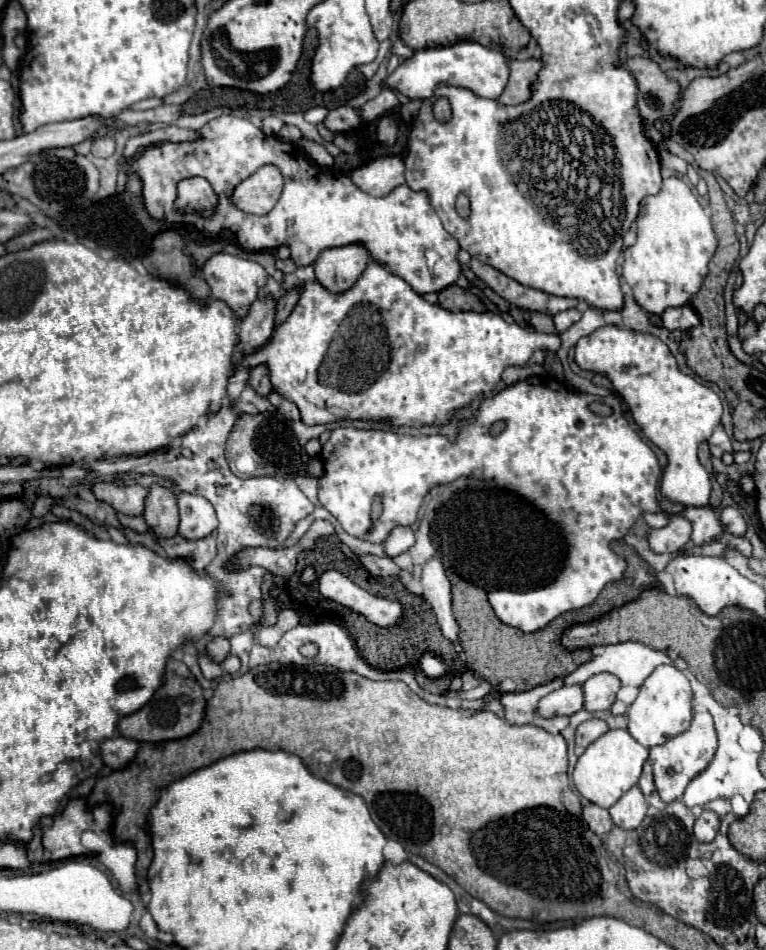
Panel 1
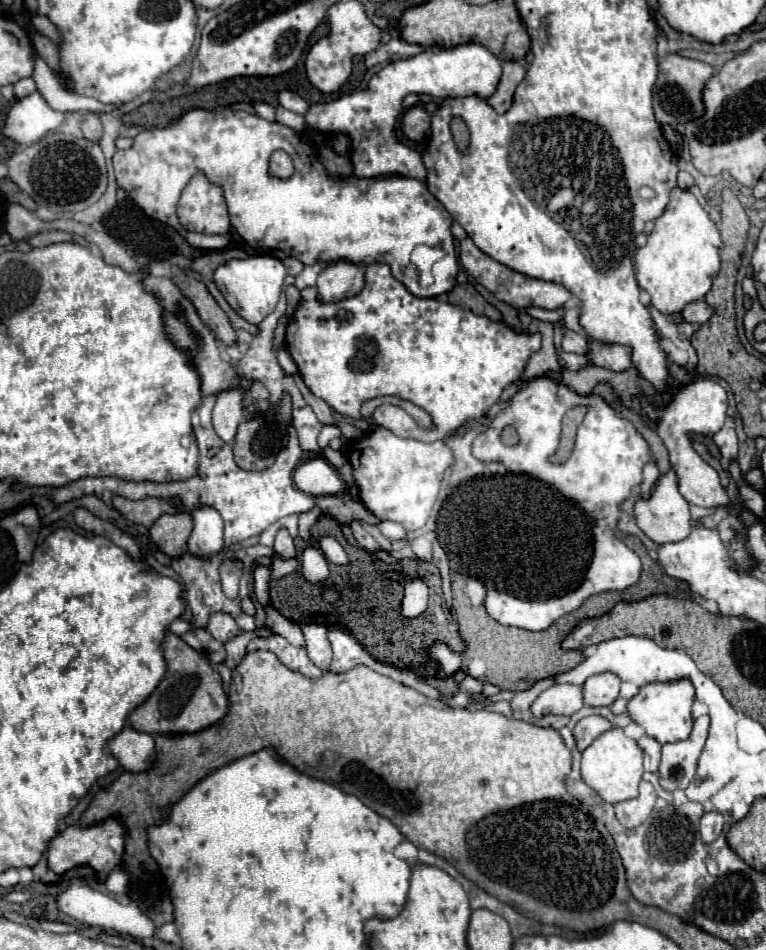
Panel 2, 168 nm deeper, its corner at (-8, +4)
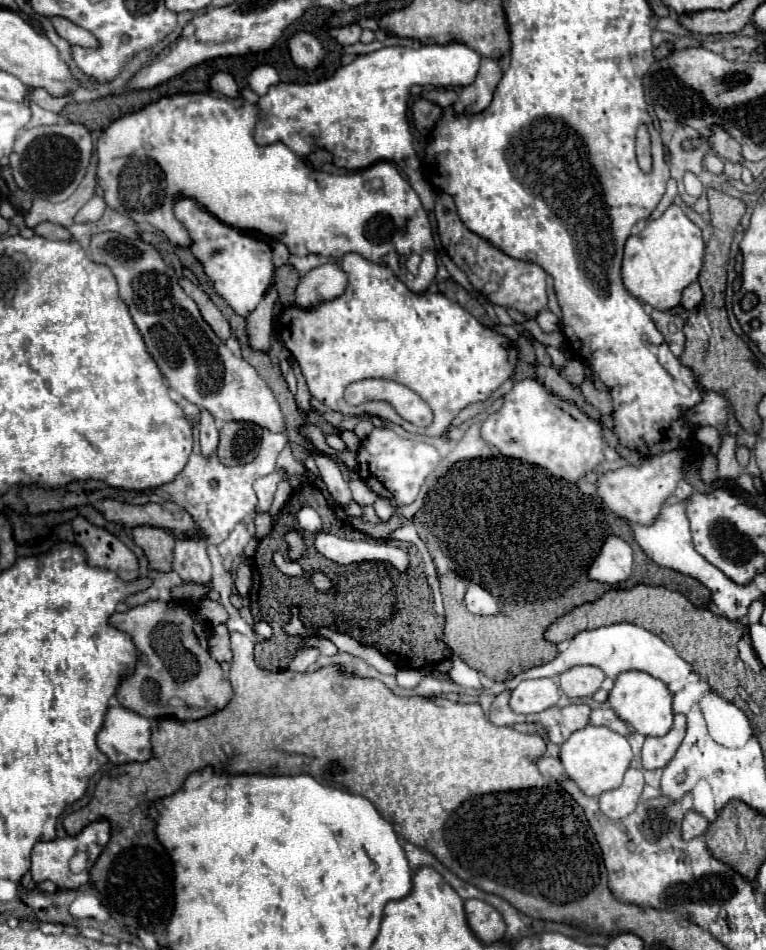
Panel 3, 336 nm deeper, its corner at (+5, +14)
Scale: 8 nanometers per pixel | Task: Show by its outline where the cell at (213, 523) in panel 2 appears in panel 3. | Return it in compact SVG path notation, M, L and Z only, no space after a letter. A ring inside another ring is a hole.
M177 540L173 570L183 582L195 582L209 586L211 584L211 562L207 558L205 540Z

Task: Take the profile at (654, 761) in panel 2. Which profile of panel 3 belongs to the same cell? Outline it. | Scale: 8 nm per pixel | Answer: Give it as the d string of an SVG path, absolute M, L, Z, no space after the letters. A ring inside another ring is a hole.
M595 708L595 710L591 710L589 724L593 724L593 726L607 726L609 730L615 730L621 736L629 736L627 724L611 708Z

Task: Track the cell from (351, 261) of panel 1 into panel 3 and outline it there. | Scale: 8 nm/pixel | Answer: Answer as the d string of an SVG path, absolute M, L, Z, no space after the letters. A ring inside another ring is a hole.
M323 264L307 272L295 292L297 308L315 308L321 302L329 302L339 298L345 292L347 278L339 264Z

